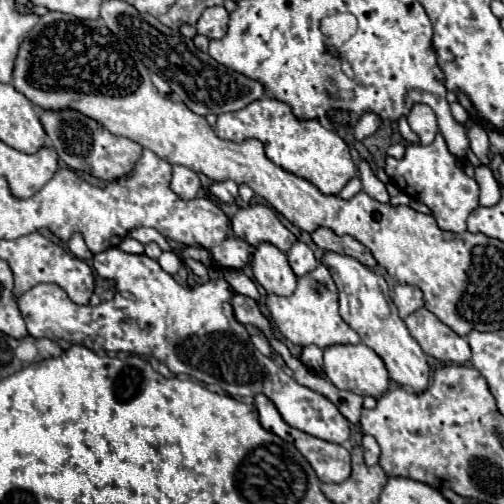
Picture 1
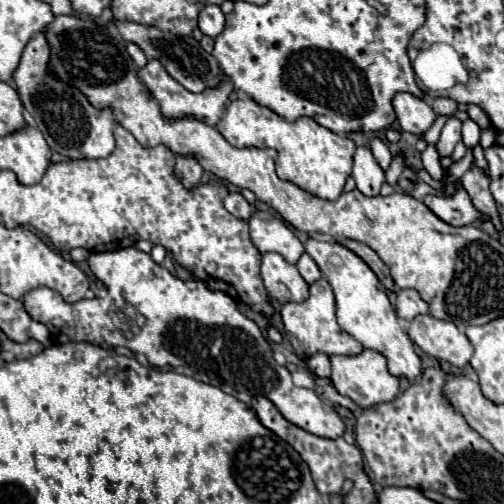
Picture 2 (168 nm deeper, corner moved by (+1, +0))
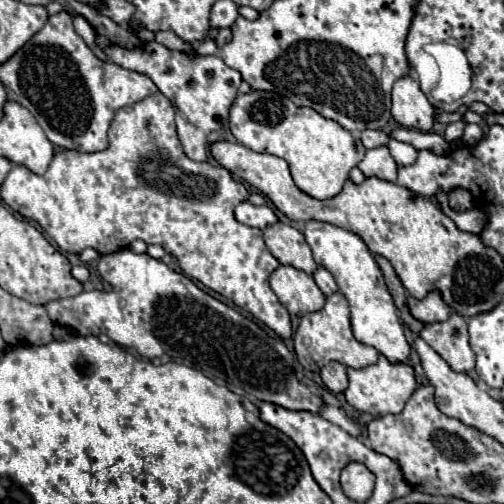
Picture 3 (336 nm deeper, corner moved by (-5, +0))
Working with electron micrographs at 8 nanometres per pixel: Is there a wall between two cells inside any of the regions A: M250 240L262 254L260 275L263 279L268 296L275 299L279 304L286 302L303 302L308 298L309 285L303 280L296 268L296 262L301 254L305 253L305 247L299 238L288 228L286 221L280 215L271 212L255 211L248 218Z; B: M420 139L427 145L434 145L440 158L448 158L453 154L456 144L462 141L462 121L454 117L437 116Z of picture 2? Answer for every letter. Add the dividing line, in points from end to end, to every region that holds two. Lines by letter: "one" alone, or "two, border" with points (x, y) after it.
A: two, border (262, 255), (267, 251), (276, 251), (289, 262), (295, 264)
B: two, border (448, 117), (441, 126), (442, 128), (434, 145)

